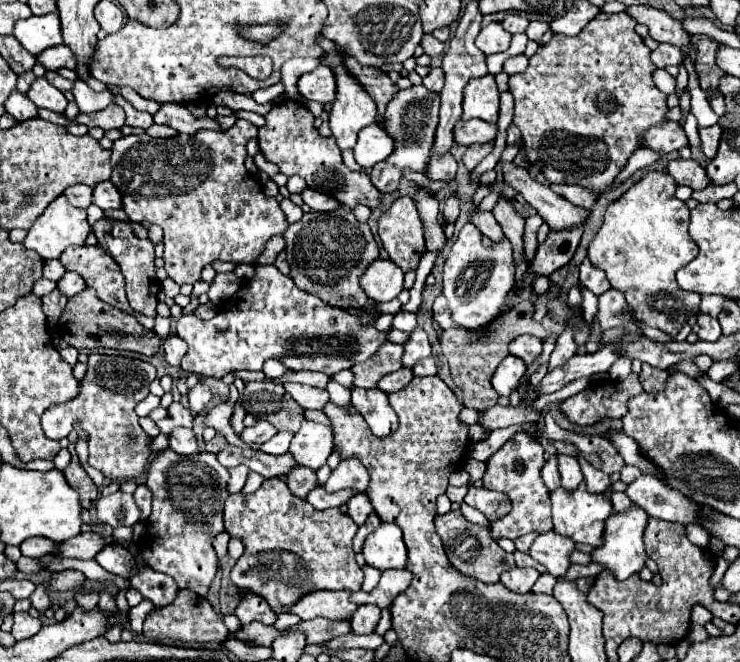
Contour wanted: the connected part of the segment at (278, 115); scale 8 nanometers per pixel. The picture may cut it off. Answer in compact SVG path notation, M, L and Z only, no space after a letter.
M283 101L275 105L267 113L267 125L259 129L259 145L261 153L267 161L275 163L281 173L285 175L301 175L307 181L309 189L335 197L341 205L349 207L351 211L361 203L369 209L379 207L379 191L371 183L369 175L359 171L349 171L341 159L341 149L337 147L335 139L321 137L319 131L313 127L313 113L297 101Z

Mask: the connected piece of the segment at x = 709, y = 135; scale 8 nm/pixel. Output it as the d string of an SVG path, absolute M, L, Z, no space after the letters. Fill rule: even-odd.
M713 125L713 127L699 127L699 137L701 137L701 151L713 159L713 155L717 153L719 147L719 139L721 139L721 127Z

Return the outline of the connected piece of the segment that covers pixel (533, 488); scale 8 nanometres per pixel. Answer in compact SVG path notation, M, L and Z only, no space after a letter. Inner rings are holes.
M515 433L497 453L493 453L487 461L487 471L483 475L483 487L503 491L511 503L513 509L503 519L497 519L491 523L491 537L499 541L501 537L507 537L515 541L517 537L525 533L547 533L553 529L551 523L551 501L549 501L549 489L545 487L541 479L541 467L545 465L543 459L543 447L533 441L527 433Z

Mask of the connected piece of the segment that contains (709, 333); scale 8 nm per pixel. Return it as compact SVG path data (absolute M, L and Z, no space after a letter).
M697 315L697 335L703 339L703 341L717 341L721 337L721 325L715 317L709 317L709 315Z

